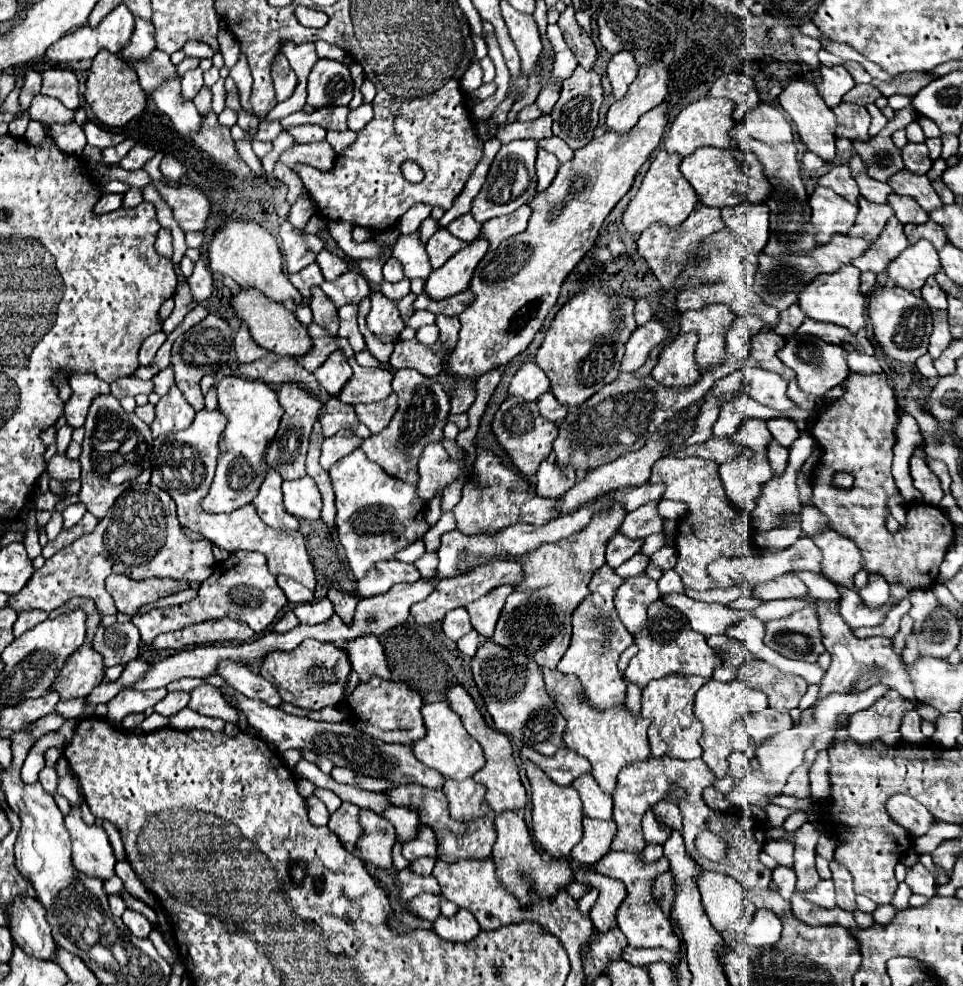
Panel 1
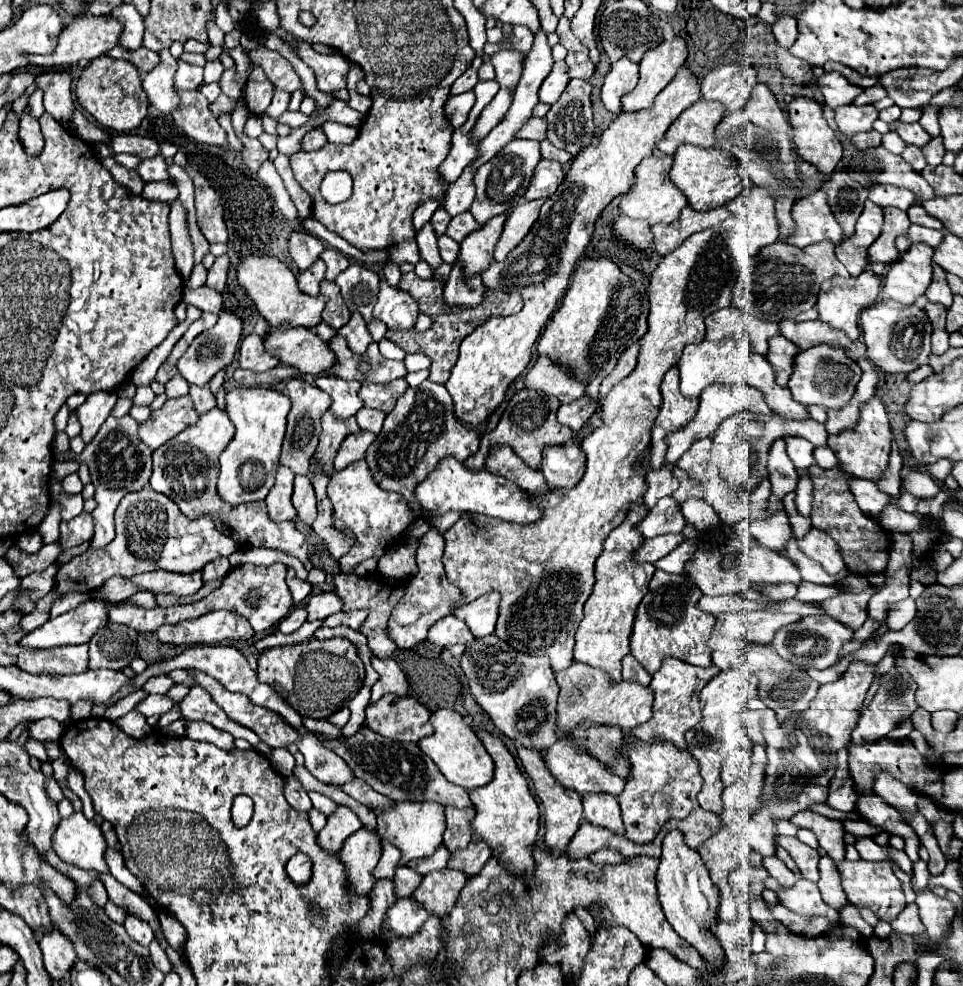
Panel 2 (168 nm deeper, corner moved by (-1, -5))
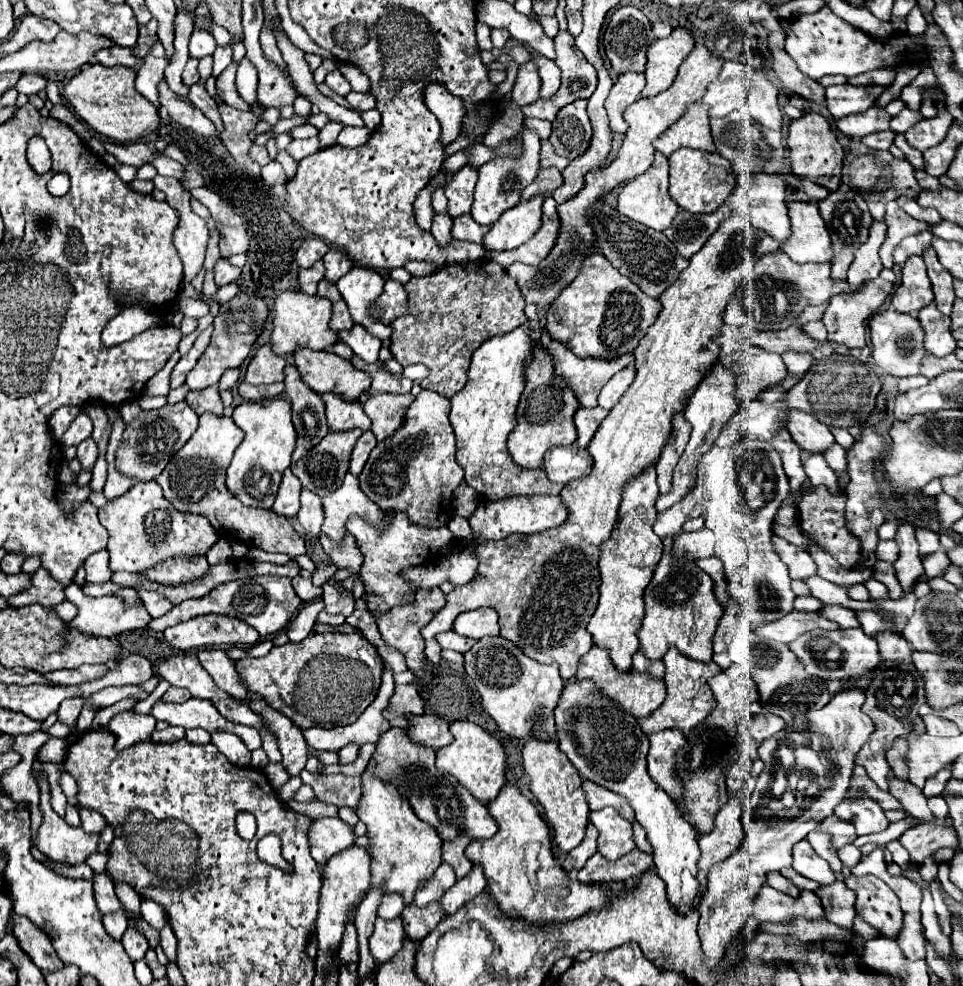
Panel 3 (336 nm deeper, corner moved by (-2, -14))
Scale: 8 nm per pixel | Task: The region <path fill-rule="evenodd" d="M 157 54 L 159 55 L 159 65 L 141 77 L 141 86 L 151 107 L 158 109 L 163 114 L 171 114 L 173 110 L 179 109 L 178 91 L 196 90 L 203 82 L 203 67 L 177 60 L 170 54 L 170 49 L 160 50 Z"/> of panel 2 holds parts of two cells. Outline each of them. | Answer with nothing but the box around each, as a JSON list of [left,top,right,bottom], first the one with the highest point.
[[141,49,180,114],[174,61,203,91]]

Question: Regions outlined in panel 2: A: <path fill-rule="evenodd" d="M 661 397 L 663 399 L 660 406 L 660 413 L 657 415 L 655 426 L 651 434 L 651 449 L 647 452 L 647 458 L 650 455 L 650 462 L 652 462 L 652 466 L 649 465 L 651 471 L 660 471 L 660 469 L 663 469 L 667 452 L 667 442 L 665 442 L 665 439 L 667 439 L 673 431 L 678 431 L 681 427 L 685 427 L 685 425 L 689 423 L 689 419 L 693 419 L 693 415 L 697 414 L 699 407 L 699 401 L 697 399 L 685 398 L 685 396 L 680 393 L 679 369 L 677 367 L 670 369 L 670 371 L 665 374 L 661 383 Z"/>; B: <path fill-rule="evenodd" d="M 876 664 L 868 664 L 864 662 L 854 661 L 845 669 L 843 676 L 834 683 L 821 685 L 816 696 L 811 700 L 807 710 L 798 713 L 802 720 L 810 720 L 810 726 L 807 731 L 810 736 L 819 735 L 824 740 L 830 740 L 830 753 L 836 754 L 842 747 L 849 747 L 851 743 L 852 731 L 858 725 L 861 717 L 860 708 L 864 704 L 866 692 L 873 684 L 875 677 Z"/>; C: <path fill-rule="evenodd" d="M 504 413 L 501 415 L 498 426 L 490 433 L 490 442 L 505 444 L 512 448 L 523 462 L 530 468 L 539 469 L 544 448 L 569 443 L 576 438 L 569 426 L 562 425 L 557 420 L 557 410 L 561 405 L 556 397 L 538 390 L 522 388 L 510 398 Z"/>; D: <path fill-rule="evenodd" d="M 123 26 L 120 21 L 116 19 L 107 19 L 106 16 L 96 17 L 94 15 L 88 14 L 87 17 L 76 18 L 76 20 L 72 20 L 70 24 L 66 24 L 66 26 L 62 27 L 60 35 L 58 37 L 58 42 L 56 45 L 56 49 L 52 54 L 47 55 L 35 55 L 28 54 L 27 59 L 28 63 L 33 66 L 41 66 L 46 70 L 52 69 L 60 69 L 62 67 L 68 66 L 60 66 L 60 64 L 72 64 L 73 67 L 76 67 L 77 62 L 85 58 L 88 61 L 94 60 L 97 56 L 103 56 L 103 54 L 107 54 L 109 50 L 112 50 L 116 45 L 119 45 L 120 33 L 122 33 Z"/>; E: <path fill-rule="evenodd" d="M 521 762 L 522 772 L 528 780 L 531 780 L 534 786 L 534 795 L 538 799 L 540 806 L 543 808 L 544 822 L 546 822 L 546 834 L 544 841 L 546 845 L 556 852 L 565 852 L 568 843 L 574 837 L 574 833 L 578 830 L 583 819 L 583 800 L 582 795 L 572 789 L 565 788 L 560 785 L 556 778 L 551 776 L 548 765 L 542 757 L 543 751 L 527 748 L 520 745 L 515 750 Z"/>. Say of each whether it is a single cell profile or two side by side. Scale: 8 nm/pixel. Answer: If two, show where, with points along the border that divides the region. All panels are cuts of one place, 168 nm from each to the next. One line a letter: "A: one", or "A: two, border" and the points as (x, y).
A: one
B: one
C: one
D: one
E: one

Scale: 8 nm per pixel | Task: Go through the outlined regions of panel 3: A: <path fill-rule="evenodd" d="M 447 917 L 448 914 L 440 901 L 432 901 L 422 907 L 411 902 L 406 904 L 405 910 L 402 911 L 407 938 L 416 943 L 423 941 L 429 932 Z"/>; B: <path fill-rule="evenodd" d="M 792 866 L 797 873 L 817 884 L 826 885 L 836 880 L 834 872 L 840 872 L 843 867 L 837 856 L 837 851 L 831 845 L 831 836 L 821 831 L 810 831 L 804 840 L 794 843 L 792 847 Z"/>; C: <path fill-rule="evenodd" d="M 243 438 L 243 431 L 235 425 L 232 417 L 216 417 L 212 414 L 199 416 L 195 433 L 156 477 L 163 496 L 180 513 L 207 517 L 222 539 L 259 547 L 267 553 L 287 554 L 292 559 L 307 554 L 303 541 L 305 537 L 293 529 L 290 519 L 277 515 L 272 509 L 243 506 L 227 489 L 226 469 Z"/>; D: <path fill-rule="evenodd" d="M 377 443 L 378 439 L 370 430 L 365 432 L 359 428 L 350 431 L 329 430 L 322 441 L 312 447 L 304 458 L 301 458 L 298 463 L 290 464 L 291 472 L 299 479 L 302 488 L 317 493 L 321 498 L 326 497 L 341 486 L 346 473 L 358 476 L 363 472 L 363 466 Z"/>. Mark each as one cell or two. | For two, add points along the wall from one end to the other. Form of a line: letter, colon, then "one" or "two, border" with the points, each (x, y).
A: one
B: two, border (804, 840), (828, 862), (834, 871)
C: one
D: two, border (364, 432), (354, 443), (350, 452), (349, 471)

